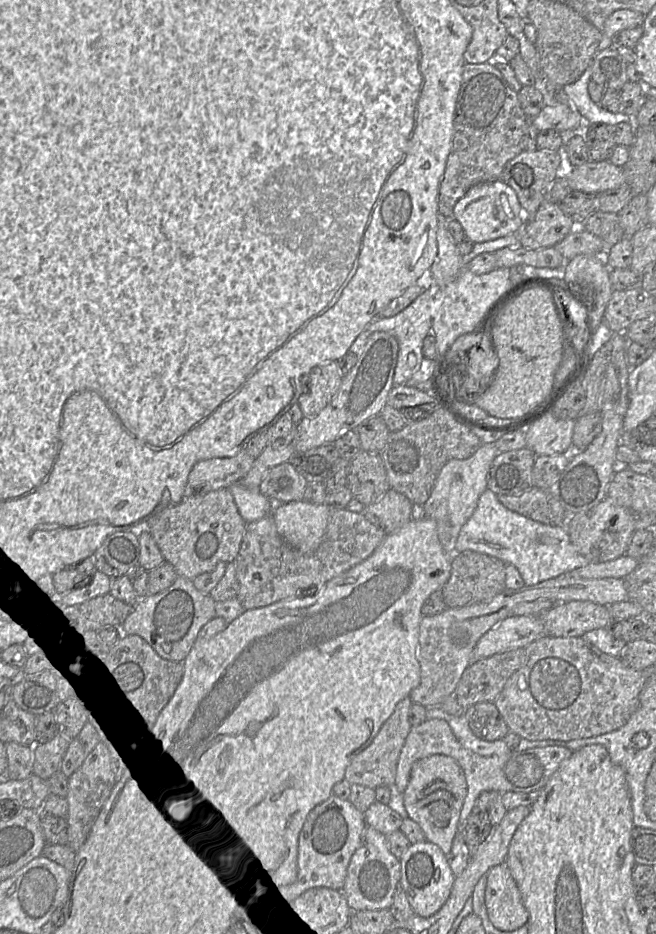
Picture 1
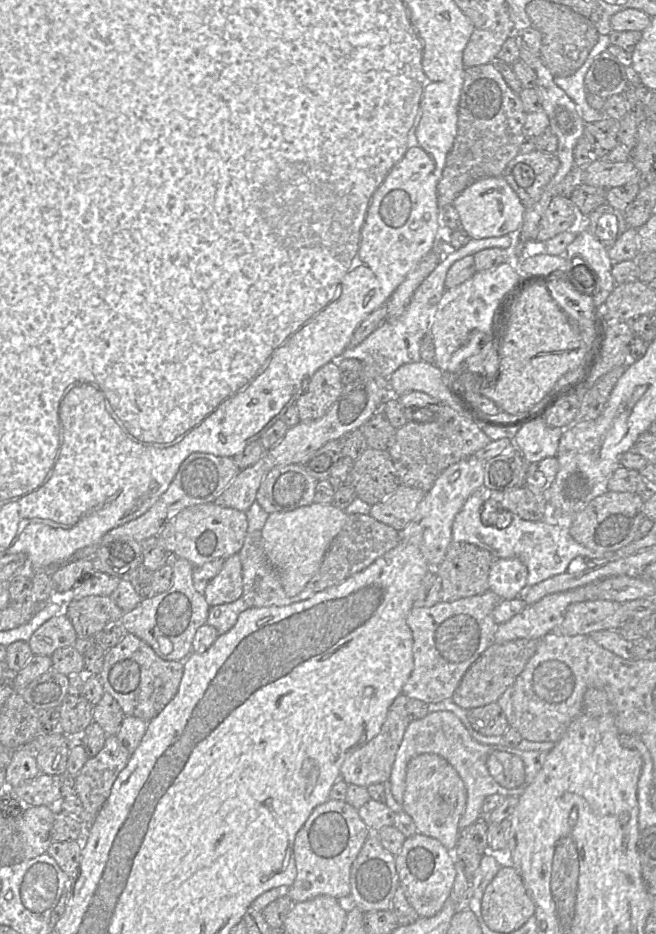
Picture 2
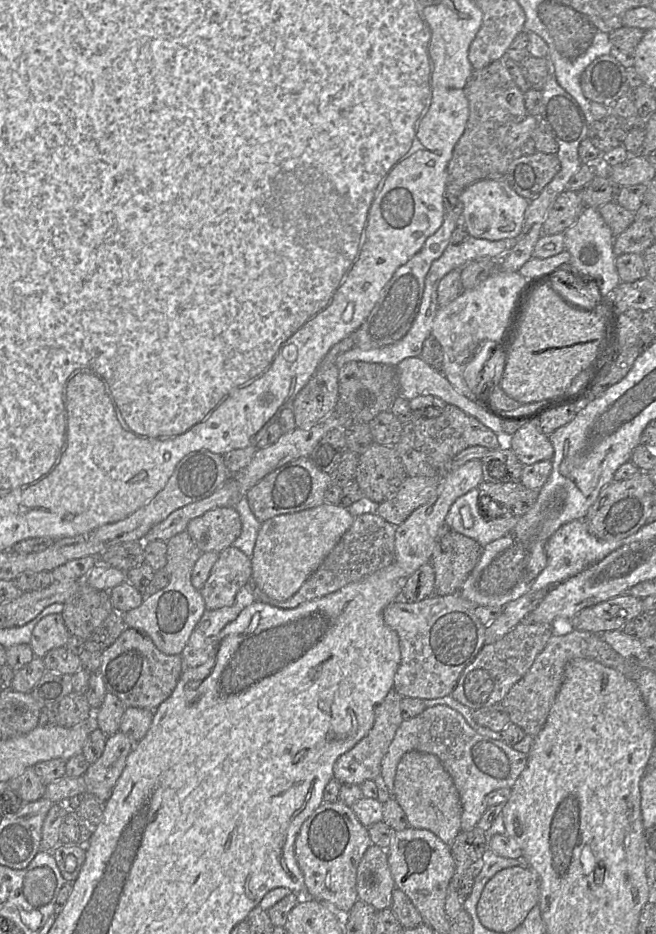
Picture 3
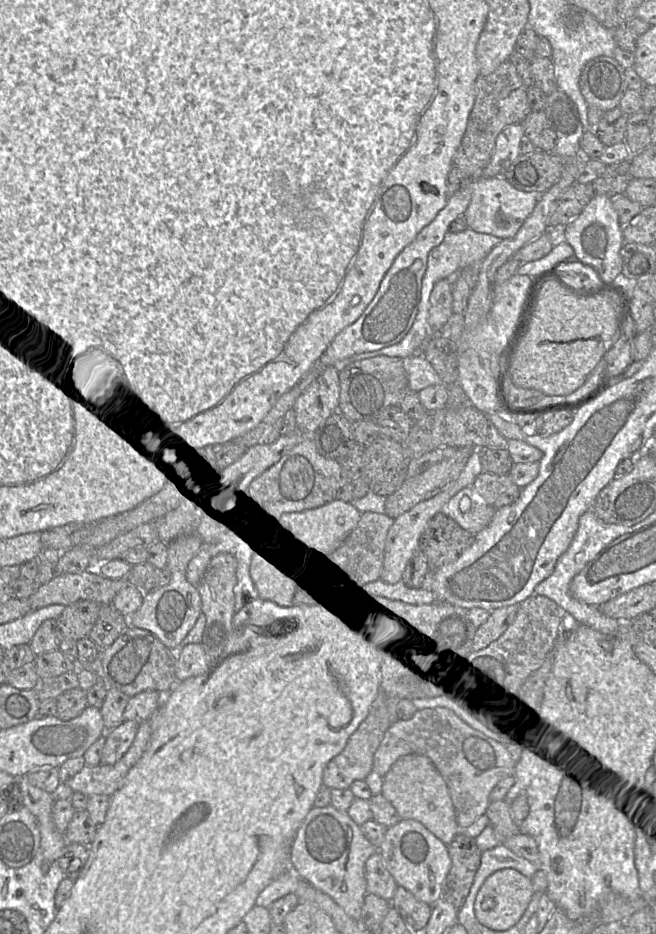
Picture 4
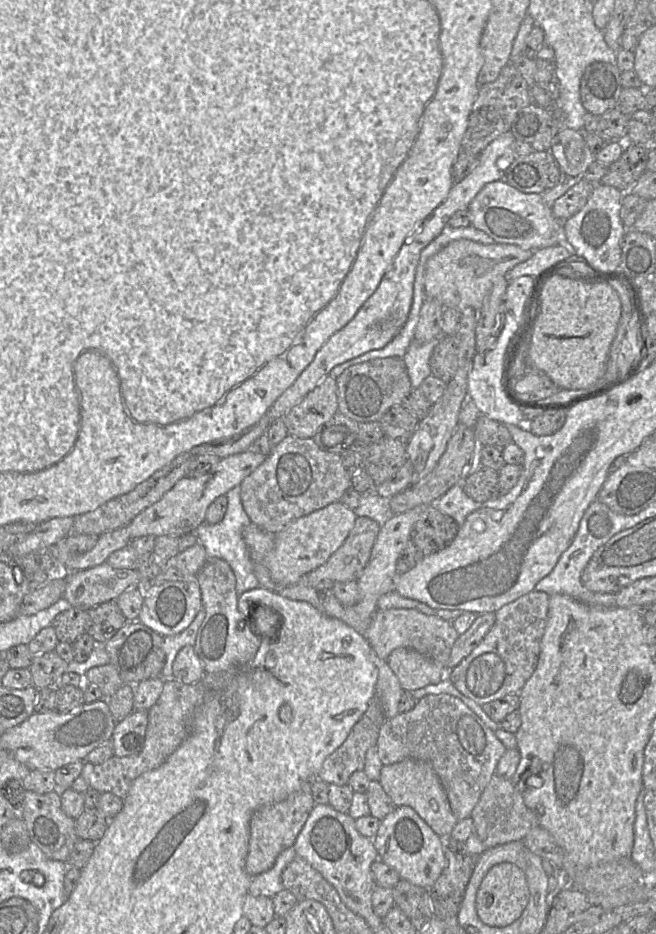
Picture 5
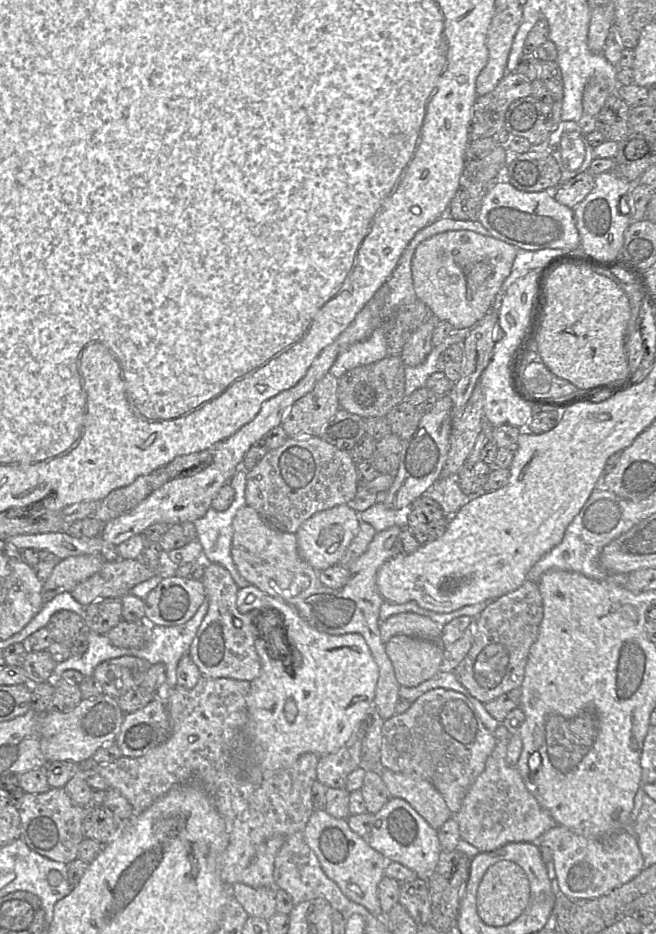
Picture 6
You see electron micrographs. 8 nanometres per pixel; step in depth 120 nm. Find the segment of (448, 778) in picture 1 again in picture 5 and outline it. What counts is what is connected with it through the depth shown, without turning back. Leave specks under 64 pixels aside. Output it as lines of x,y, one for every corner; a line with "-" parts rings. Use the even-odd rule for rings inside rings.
404,759
388,766
383,765
379,782
396,807
411,807
443,840
450,838
458,819
451,810
439,777
428,763

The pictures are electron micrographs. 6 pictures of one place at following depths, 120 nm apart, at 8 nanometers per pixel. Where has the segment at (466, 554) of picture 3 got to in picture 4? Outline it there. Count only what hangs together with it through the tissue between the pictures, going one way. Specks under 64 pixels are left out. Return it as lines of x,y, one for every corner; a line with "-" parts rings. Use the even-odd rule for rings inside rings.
438,513
422,532
417,554
427,562
429,573
456,561
474,542
475,535

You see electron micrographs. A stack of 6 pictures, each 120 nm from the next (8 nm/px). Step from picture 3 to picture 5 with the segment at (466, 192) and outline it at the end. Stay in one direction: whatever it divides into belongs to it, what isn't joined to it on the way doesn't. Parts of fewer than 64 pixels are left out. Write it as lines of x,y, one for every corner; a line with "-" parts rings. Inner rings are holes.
507,182
486,184
469,204
470,223
485,232
496,243
513,244
527,250
565,243
563,221
558,220
538,193
523,193

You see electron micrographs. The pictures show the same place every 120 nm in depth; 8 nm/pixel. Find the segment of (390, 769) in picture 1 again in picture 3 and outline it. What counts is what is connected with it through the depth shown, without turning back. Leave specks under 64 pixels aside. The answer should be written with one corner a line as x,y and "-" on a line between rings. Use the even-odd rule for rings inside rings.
391,689
383,701
376,706
374,723
370,731
352,749
342,754
333,765
333,778
342,784
361,785
366,780
374,780
381,775
381,763
395,733
403,721
400,703
403,697

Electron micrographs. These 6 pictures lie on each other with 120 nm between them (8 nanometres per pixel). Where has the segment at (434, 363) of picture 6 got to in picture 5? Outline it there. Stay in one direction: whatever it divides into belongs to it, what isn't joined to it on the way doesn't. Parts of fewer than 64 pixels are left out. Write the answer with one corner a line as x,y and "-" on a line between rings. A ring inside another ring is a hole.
438,339
426,343
412,341
402,357
413,389
420,387
425,378
431,375
429,360

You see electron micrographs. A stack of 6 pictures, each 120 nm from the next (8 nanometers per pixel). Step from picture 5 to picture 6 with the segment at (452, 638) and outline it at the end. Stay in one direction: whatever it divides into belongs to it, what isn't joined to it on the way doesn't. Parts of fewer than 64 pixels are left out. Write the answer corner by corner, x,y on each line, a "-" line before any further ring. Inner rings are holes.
415,613
396,614
379,624
381,639
385,644
398,635
439,642
443,627
444,625

